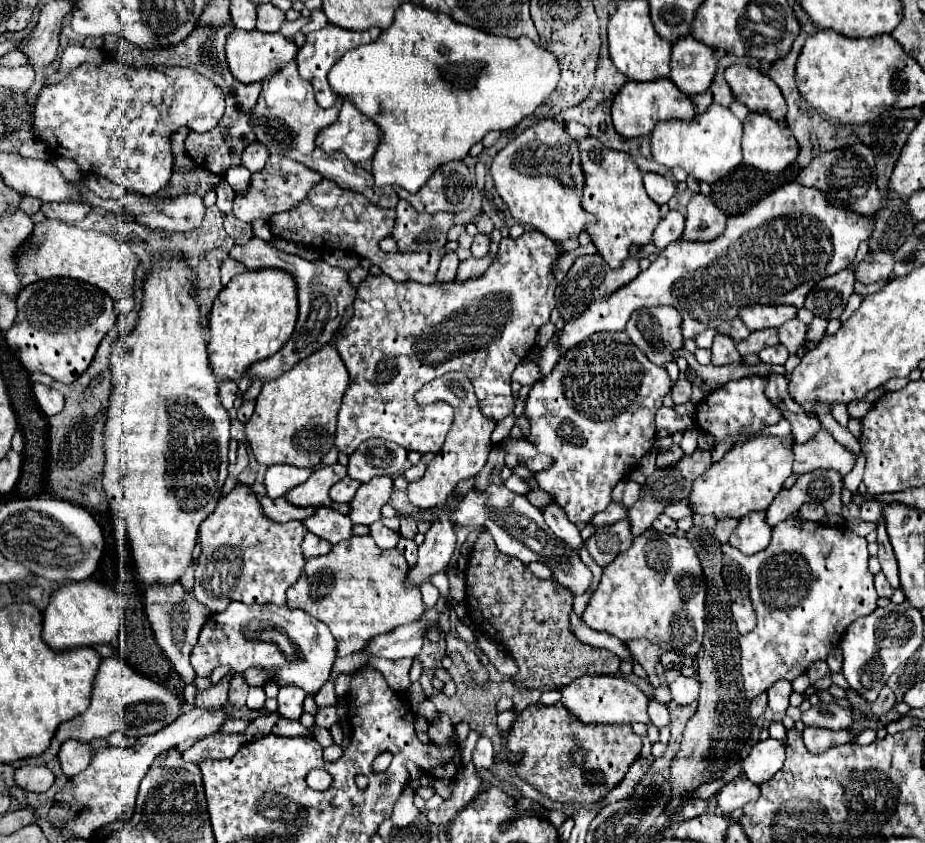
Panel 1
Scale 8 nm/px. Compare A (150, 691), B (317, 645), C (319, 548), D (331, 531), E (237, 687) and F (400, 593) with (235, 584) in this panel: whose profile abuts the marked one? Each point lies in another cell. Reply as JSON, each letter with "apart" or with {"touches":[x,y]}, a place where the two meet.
{"A":"apart","B":{"touches":[248,604]},"C":{"touches":[301,546]},"D":{"touches":[305,526]},"E":"apart","F":{"touches":[296,581]}}

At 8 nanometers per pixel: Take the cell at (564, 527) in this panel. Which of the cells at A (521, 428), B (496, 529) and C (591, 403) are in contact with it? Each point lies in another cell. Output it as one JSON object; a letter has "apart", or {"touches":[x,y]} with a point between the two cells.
{"A":"apart","B":{"touches":[554,533]},"C":{"touches":[566,514]}}

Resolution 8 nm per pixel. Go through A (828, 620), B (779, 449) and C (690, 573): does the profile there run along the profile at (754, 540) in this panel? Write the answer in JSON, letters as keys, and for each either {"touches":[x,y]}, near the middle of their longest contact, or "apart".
{"A":{"touches":[755,552]},"B":{"touches":[751,511]},"C":"apart"}

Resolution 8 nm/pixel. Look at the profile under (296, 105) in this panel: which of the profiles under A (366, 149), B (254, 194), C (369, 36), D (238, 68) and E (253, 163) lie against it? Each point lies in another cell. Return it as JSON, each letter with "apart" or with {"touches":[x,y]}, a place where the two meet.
{"A":{"touches":[335,150]},"B":{"touches":[286,156]},"C":{"touches":[312,89]},"D":{"touches":[277,70]},"E":{"touches":[265,145]}}

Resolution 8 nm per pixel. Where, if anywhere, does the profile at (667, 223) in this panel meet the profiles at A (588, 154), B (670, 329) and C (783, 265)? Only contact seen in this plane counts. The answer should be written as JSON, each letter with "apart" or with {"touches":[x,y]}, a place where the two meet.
{"A":{"touches":[654,229]},"B":"apart","C":{"touches":[671,243]}}

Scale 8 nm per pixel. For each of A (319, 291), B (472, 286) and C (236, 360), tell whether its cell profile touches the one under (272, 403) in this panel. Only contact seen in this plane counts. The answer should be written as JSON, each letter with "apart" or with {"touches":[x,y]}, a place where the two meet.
{"A":{"touches":[297,363]},"B":{"touches":[344,393]},"C":"apart"}

